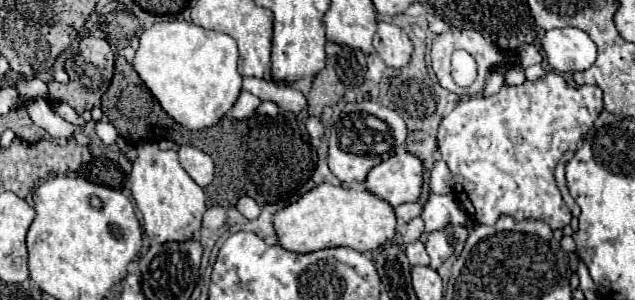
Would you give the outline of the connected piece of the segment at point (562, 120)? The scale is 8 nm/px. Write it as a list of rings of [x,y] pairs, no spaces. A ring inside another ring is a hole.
[[[547,72],[543,80],[537,80],[537,82],[525,82],[521,86],[503,86],[495,96],[491,98],[483,98],[483,96],[473,96],[473,98],[463,98],[439,124],[439,132],[437,132],[437,144],[439,144],[439,152],[445,160],[445,164],[449,166],[451,170],[451,176],[453,176],[453,192],[455,192],[455,198],[461,202],[461,206],[467,210],[469,218],[477,224],[487,224],[487,226],[493,226],[497,222],[499,216],[511,216],[515,220],[525,220],[525,218],[533,218],[533,220],[541,220],[545,224],[551,226],[551,230],[561,230],[563,226],[567,226],[571,222],[571,212],[569,208],[565,206],[561,194],[559,194],[559,188],[555,184],[555,178],[553,178],[553,170],[555,170],[555,164],[559,162],[559,158],[563,156],[563,152],[567,150],[575,150],[577,148],[577,142],[589,132],[589,128],[593,126],[593,122],[597,120],[597,116],[601,114],[603,110],[603,94],[597,86],[579,86],[579,88],[573,88],[569,86],[559,74],[555,72]]]

